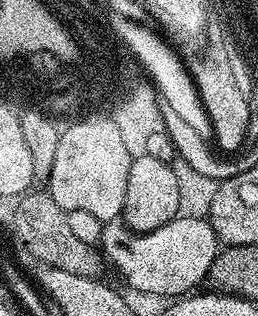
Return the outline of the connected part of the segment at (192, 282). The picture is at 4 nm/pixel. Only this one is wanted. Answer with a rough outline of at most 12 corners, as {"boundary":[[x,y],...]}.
{"boundary":[[179,216],[129,249],[101,248],[144,293],[178,299],[210,276],[209,220]]}

